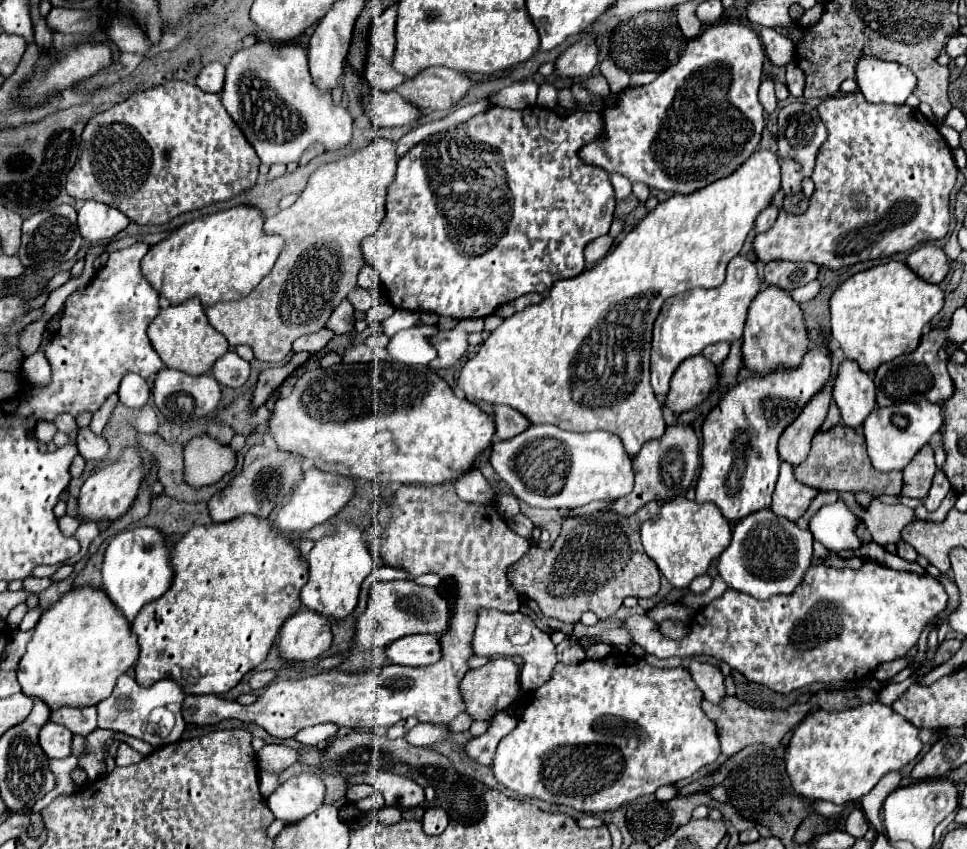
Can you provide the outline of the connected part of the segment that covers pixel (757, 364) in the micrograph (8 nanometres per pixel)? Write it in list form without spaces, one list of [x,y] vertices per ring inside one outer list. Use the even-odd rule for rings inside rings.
[[[768,287],[752,301],[742,335],[742,363],[752,375],[770,375],[796,369],[808,349],[808,343],[810,339],[804,311],[790,293],[780,291],[778,287]]]

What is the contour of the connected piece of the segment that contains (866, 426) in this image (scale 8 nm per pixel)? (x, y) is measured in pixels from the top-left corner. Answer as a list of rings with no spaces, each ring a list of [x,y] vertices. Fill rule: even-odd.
[[[932,401],[902,403],[896,407],[874,409],[862,423],[872,467],[876,467],[878,471],[902,471],[914,459],[918,449],[926,445],[934,433],[940,431],[940,427],[942,427],[942,409],[938,403]]]

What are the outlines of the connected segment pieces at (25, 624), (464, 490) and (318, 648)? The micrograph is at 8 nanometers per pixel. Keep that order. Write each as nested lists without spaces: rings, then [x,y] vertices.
[[[39,606],[34,609],[30,609],[24,616],[22,622],[20,623],[19,630],[28,631],[30,629],[33,629],[38,623],[40,617],[41,611]]]
[[[478,467],[472,469],[470,473],[466,473],[464,477],[460,477],[454,487],[456,487],[456,493],[464,501],[470,501],[470,503],[472,501],[474,503],[486,503],[488,499],[492,499],[492,489]]]
[[[300,607],[288,617],[280,629],[280,655],[288,661],[312,661],[322,655],[332,643],[330,619]]]

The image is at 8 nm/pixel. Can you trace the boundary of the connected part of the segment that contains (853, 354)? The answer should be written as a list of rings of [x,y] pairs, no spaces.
[[[888,261],[852,275],[834,291],[830,299],[832,337],[848,359],[854,359],[866,373],[874,373],[880,365],[916,351],[924,329],[942,307],[940,285],[920,279],[906,263]]]

